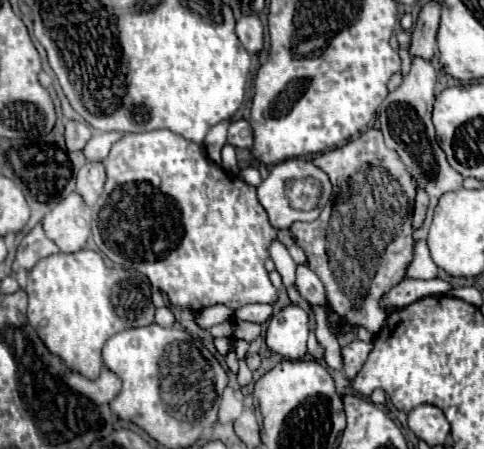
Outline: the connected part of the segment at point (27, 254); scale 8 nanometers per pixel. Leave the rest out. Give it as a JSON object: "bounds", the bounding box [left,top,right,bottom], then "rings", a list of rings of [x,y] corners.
{"bounds":[14,224,58,270],"rings":[[[36,224],[20,242],[16,260],[14,260],[14,270],[18,268],[32,268],[40,258],[46,258],[50,254],[58,252],[58,246],[44,234],[42,224]]]}

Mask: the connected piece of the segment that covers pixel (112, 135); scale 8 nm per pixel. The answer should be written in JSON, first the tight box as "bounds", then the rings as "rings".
{"bounds":[84,132,124,160],"rings":[[[102,132],[102,134],[94,134],[88,144],[84,146],[84,154],[88,160],[104,160],[110,152],[110,146],[122,138],[124,134],[118,134],[118,132]]]}

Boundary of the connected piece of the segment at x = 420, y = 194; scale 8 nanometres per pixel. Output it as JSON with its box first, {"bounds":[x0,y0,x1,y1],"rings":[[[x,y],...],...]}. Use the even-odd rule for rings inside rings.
{"bounds":[412,188,428,228],"rings":[[[416,188],[416,202],[414,202],[414,220],[412,226],[420,228],[424,216],[426,216],[426,208],[428,208],[428,194],[422,188]]]}

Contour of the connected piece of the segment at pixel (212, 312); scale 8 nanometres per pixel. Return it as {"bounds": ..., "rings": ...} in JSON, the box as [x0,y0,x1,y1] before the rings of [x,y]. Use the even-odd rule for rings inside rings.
{"bounds":[194,306,234,330],"rings":[[[208,306],[202,312],[196,312],[194,320],[202,330],[210,330],[214,324],[222,324],[222,322],[232,320],[232,316],[234,316],[234,312],[226,306]]]}

